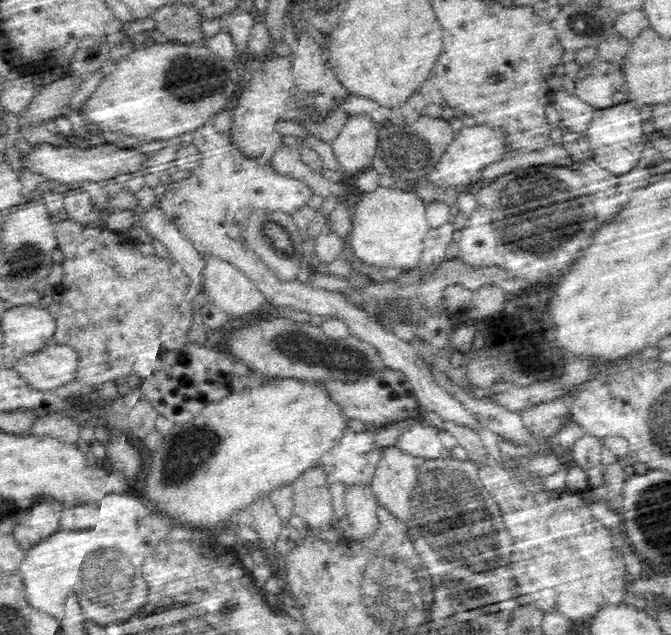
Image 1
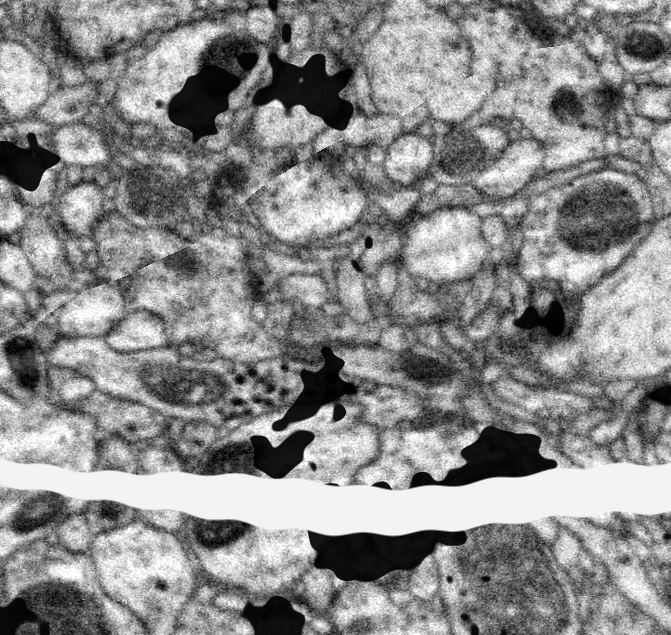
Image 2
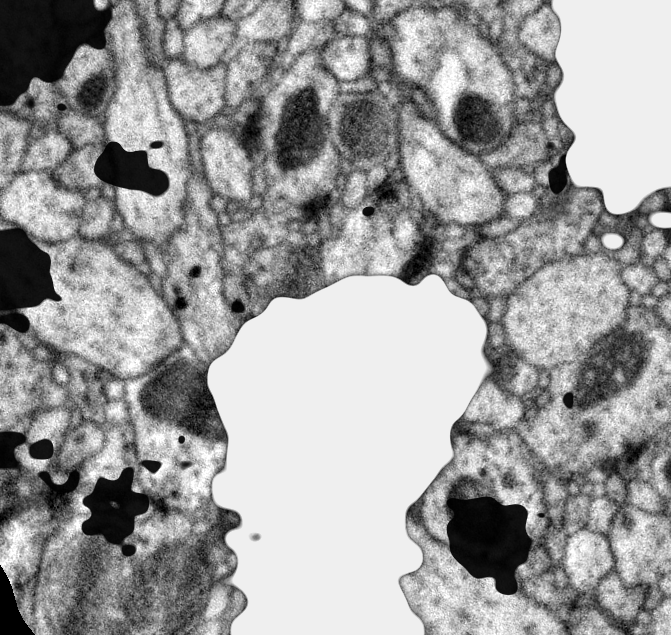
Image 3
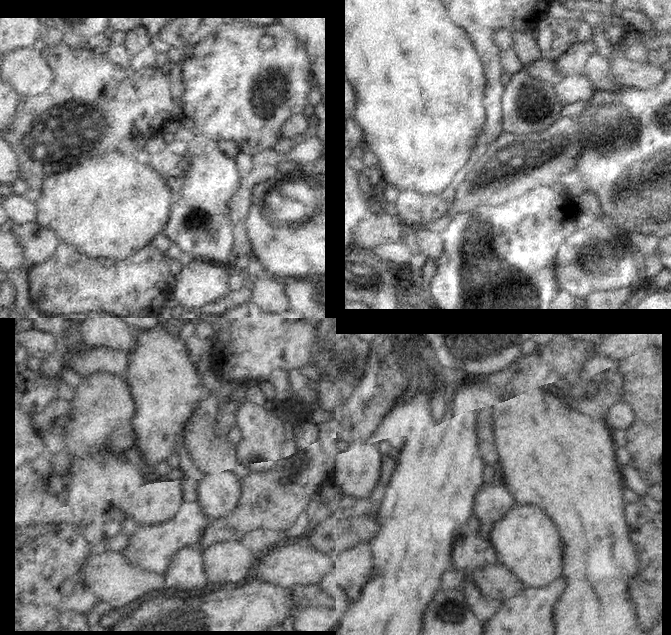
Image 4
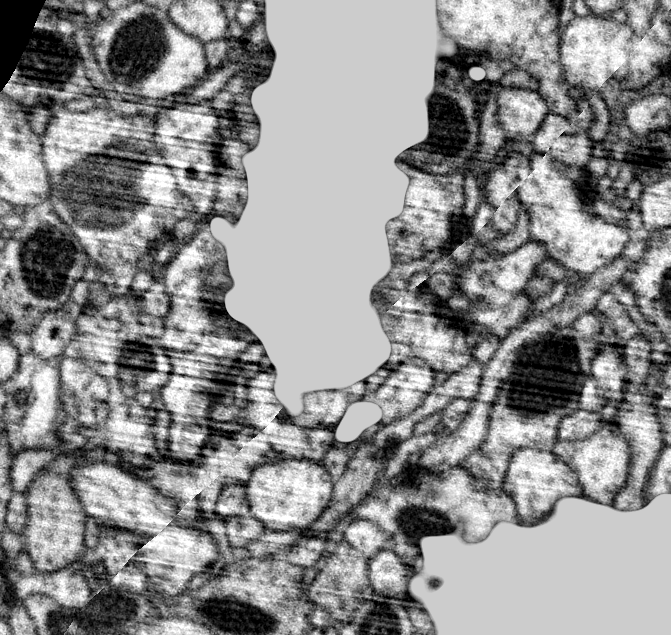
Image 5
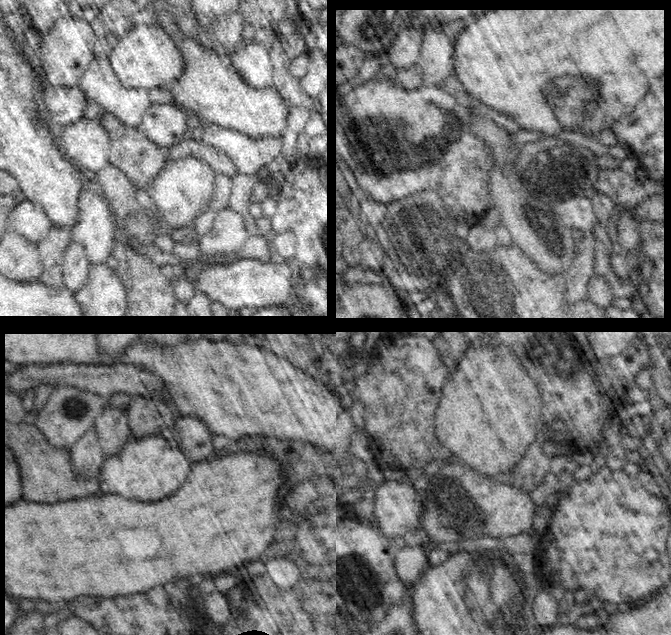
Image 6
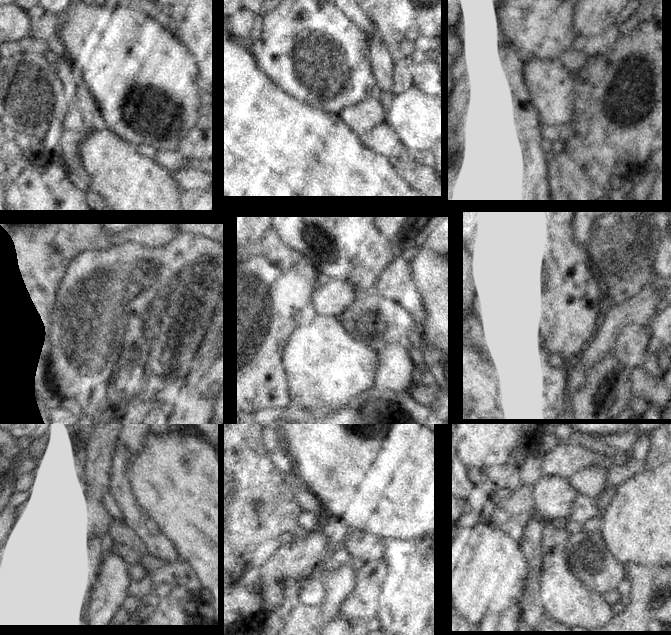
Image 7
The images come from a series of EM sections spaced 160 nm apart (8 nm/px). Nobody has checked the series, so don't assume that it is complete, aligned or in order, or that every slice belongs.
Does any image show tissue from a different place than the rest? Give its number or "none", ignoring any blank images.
5

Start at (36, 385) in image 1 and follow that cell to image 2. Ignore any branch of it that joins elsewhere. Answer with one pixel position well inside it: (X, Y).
(137, 331)

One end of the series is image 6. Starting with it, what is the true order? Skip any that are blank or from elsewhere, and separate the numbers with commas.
6, 4, 3, 7, 2, 1

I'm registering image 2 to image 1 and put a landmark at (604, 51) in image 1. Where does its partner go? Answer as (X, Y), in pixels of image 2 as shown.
(667, 68)

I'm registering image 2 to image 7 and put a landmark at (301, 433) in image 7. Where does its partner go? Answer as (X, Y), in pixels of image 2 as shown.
(208, 591)

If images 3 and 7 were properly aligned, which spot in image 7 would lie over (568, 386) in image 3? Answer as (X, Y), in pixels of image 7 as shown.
(644, 590)

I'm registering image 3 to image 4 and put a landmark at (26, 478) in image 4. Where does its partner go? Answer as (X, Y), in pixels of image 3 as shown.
(496, 9)

